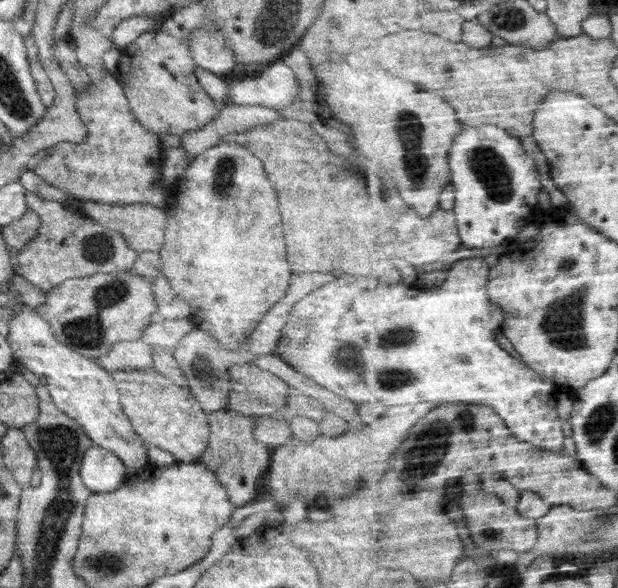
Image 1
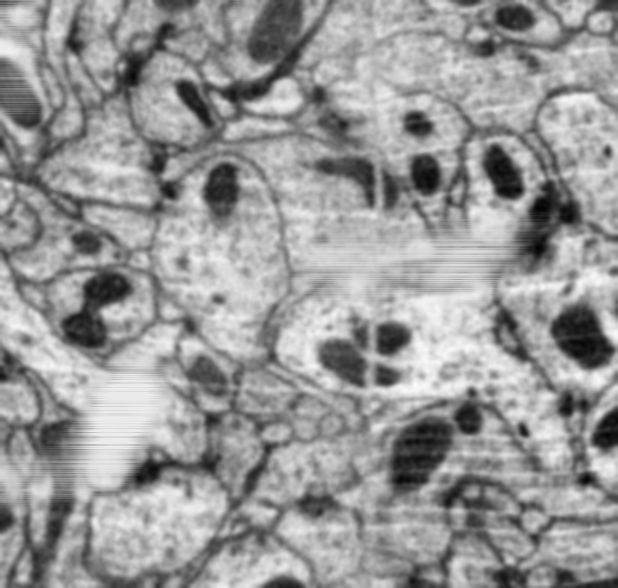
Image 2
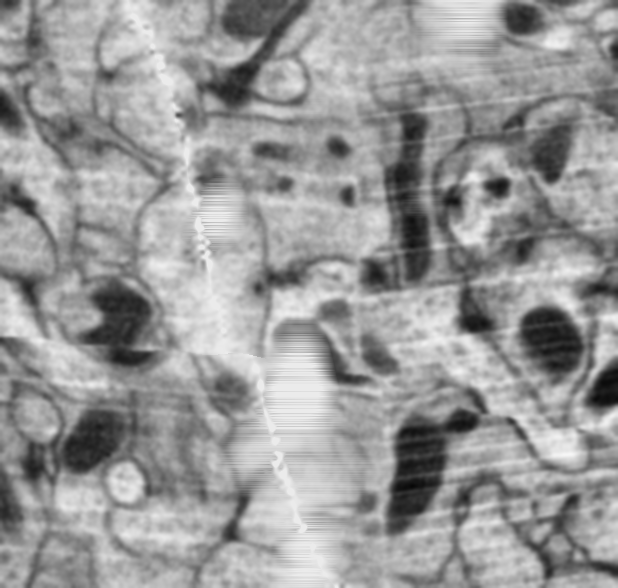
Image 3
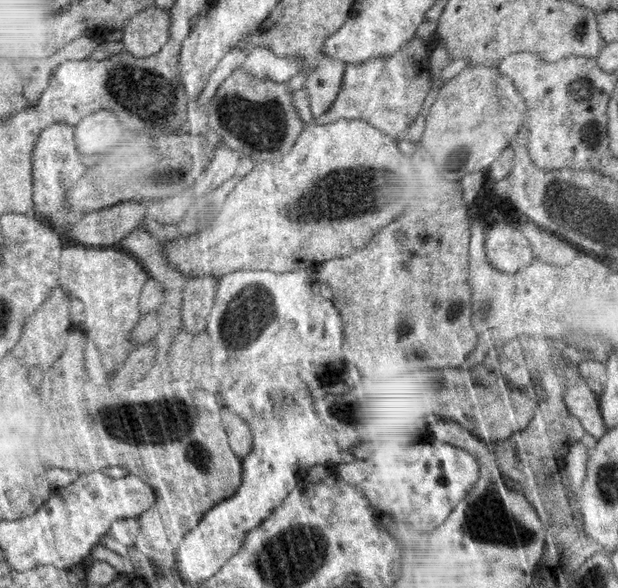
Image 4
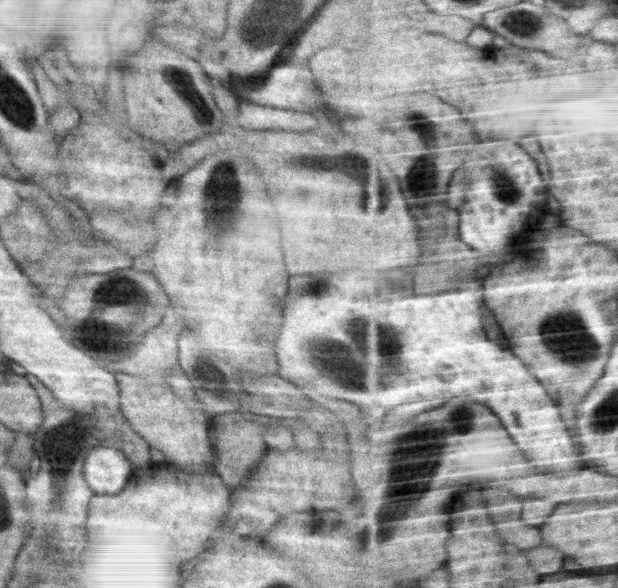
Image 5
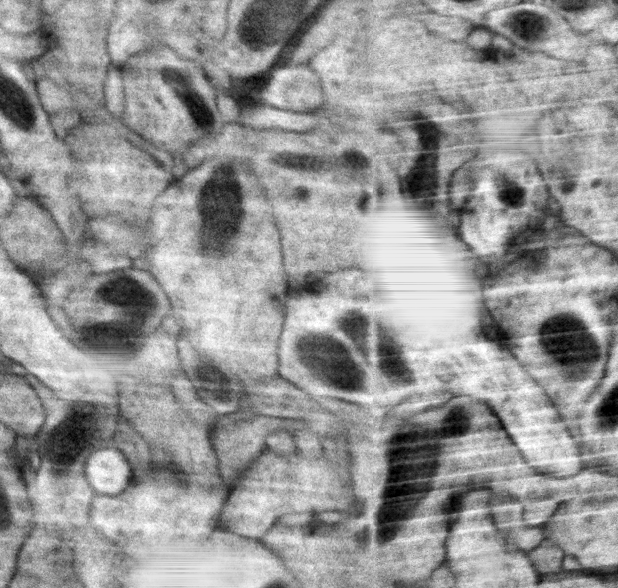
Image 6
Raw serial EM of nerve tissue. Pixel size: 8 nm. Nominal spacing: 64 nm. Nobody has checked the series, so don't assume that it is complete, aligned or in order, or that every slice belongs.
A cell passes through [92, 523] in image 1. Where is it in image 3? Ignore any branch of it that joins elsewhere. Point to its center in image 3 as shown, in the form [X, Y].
[160, 531]

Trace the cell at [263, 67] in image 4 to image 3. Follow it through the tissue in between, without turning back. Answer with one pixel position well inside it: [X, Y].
[35, 174]

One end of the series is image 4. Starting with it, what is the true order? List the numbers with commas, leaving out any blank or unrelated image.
4, 3, 6, 5, 2, 1

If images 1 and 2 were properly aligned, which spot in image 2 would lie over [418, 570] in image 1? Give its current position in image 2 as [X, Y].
[417, 557]

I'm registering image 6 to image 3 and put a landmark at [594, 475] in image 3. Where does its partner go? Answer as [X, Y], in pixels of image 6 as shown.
[584, 481]

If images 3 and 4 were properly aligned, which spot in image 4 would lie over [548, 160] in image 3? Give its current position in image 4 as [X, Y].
[476, 523]

